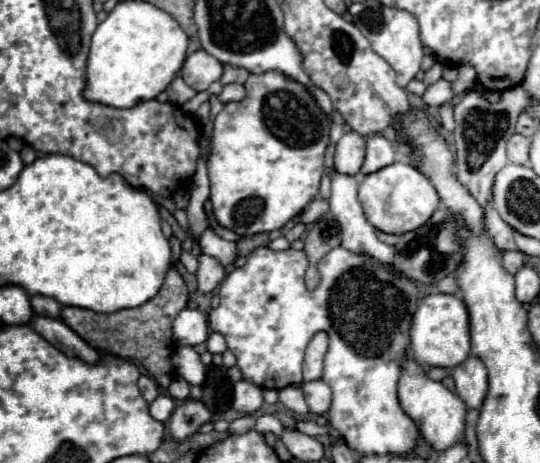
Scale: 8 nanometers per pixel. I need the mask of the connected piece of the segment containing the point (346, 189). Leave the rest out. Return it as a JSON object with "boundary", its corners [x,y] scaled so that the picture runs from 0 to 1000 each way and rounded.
{"boundary":[[[619,371],[615,376],[615,419],[611,419],[611,454],[619,462],[619,471],[626,475],[630,492],[633,492],[633,531],[641,540],[652,540],[656,549],[681,549],[689,557],[696,557],[700,566],[711,566],[711,570],[726,570],[726,557],[730,557],[730,536],[704,523],[696,514],[696,501],[693,492],[681,484],[681,475],[674,471],[674,454],[663,436],[663,384],[652,384],[652,380],[637,380],[637,376],[626,376]]]}

